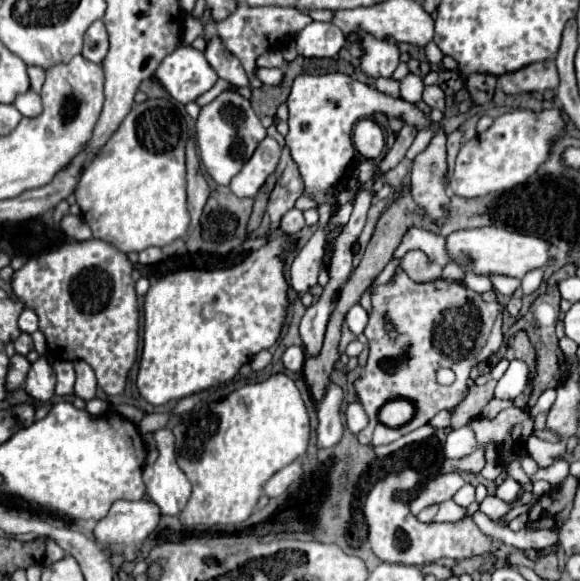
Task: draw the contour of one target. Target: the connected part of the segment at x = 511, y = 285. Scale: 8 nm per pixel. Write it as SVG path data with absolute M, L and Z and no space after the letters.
M491 274L489 276L491 284L493 284L493 290L499 294L499 296L513 296L513 292L519 288L521 280L519 278L511 278L511 276L503 276L503 274Z

